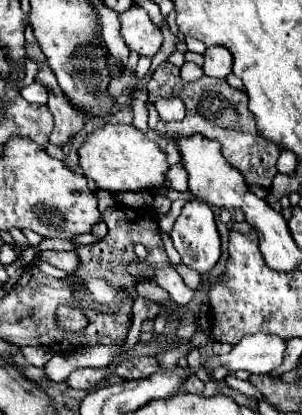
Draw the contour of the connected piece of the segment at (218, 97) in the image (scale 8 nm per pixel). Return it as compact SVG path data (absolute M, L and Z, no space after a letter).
M165 61L157 67L157 71L153 73L151 81L149 81L149 97L151 103L155 101L157 95L179 95L181 101L187 105L187 113L185 119L181 123L161 123L161 127L157 127L157 131L161 135L169 135L169 137L189 137L193 133L201 133L207 139L215 139L221 143L221 153L223 157L237 167L245 181L249 185L259 185L259 187L271 187L273 177L277 175L277 167L275 161L279 157L279 147L271 141L267 141L265 137L261 137L261 133L257 133L257 123L253 113L249 113L249 97L245 91L231 87L225 79L215 79L215 77L201 77L199 81L187 83L181 79L179 75L179 67L175 67L173 63Z

